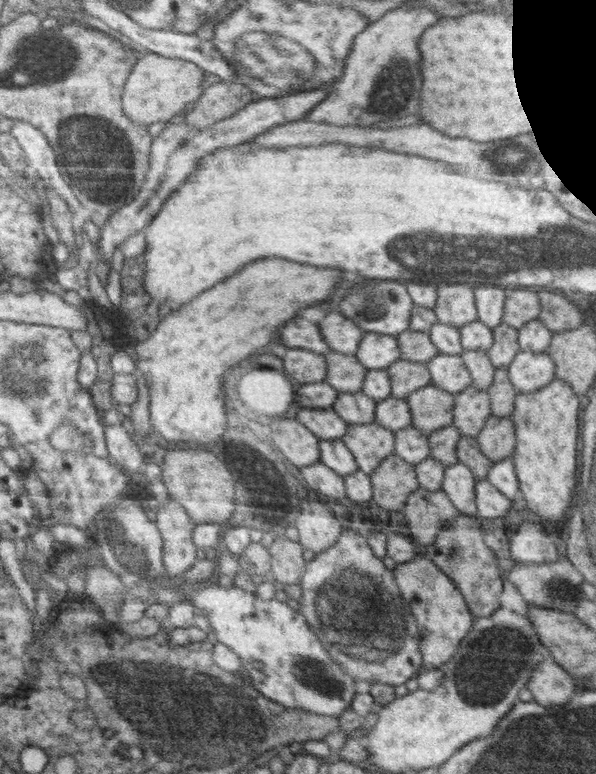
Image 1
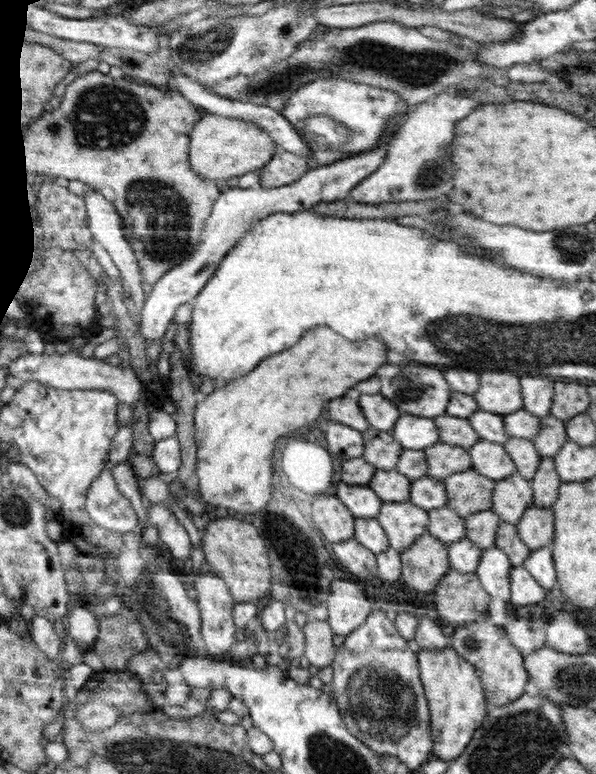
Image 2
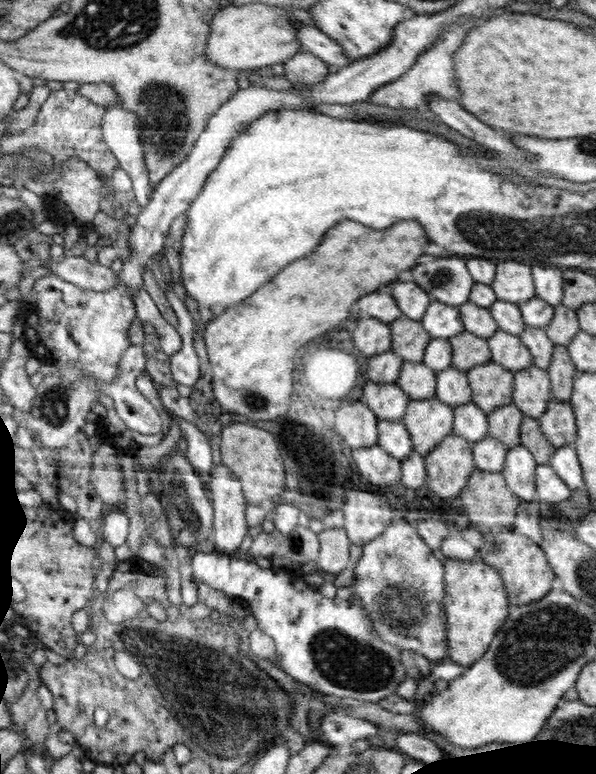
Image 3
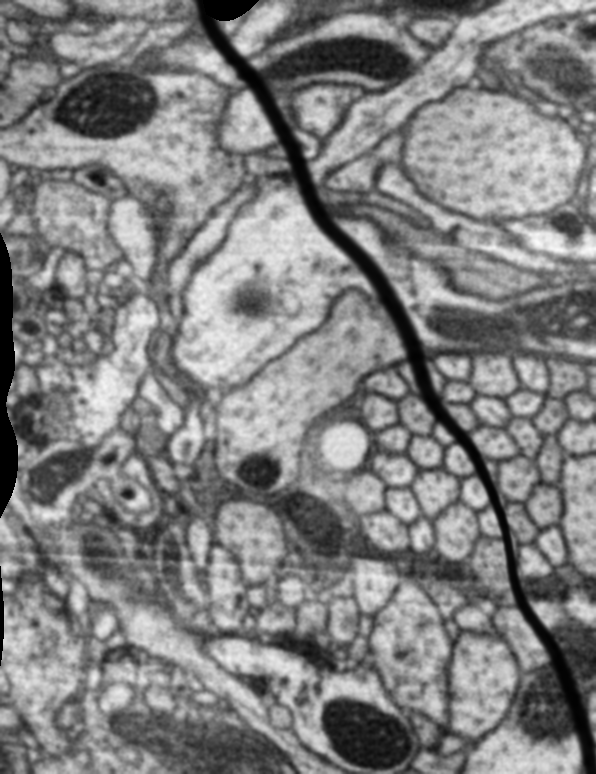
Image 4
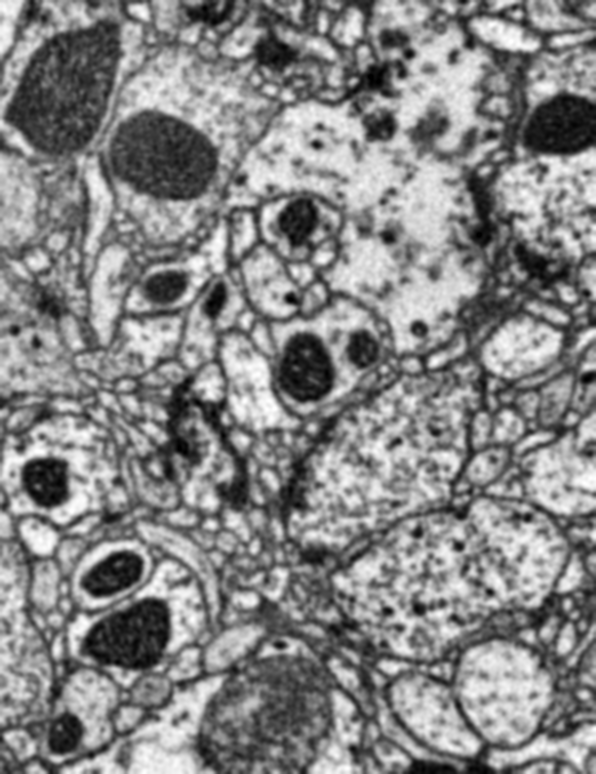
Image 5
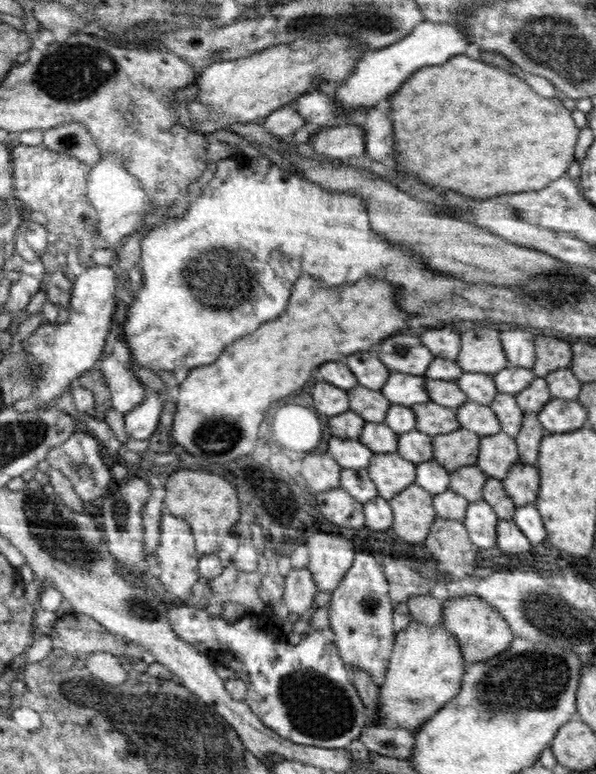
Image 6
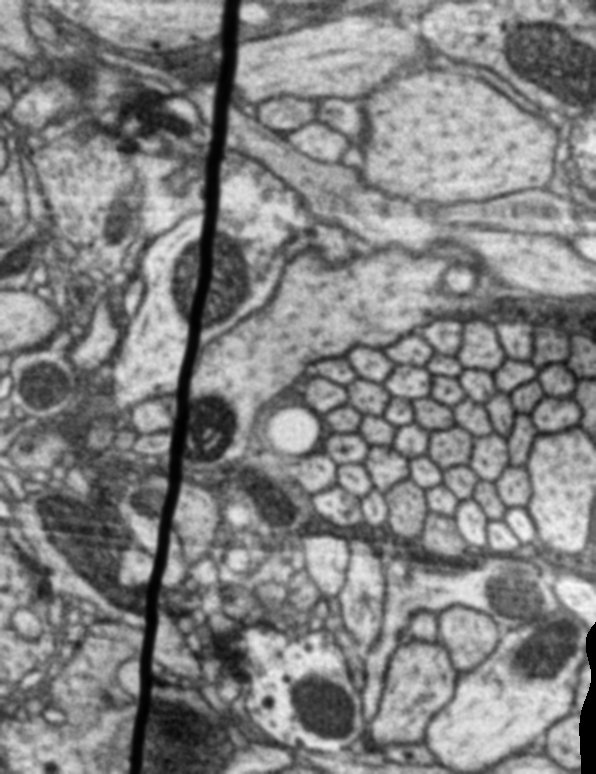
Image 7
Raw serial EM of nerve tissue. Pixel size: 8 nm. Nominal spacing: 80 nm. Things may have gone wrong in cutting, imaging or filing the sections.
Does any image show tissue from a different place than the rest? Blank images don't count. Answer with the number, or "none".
5

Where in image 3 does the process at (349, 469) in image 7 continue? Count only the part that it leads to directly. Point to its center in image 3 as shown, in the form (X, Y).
(393, 437)

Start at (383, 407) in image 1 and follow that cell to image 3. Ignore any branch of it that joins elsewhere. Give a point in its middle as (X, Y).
(453, 386)

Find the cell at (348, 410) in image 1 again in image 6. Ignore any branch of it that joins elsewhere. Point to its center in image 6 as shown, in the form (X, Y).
(380, 439)

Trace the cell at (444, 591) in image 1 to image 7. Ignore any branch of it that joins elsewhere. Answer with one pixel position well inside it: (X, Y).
(420, 682)

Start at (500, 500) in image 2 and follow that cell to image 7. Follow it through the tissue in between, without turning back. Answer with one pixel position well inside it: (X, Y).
(490, 458)

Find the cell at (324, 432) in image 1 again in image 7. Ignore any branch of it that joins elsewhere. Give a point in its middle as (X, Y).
(343, 447)

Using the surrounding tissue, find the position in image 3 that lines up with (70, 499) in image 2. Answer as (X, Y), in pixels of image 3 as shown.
(99, 403)

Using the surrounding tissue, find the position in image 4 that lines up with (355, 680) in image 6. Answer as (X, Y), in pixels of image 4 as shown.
(409, 706)

